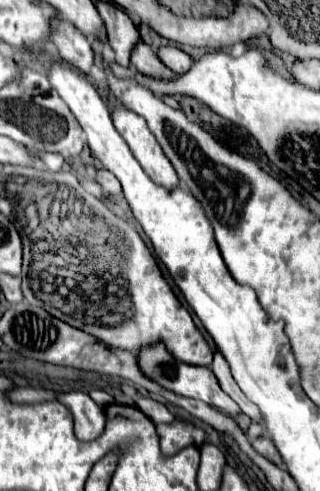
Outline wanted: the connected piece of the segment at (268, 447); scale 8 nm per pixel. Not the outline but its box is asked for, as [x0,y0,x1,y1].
[253,436,283,466]

